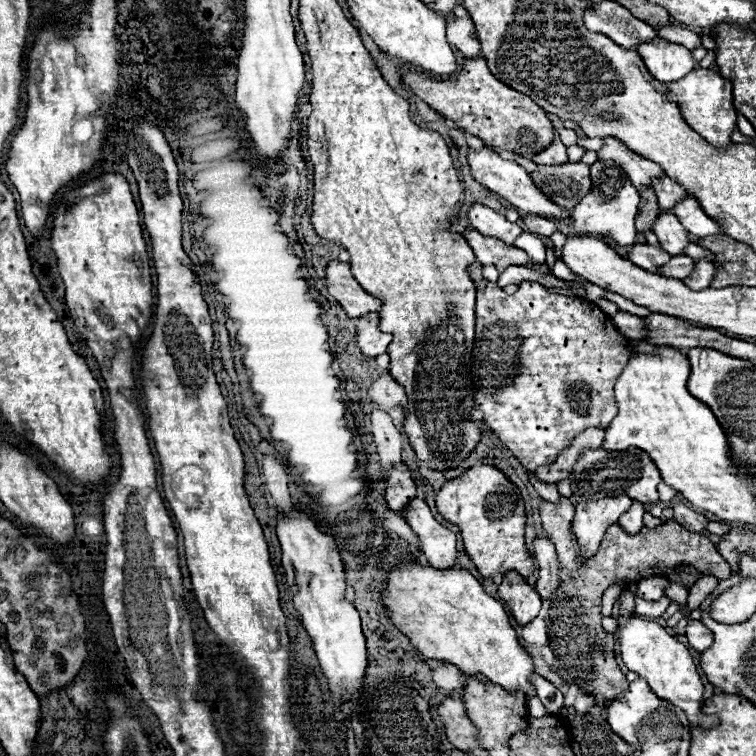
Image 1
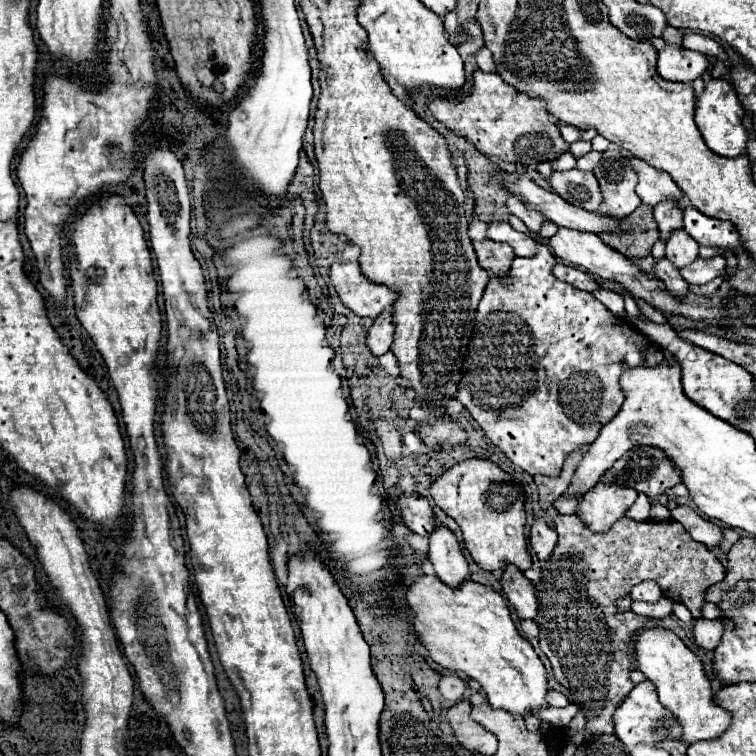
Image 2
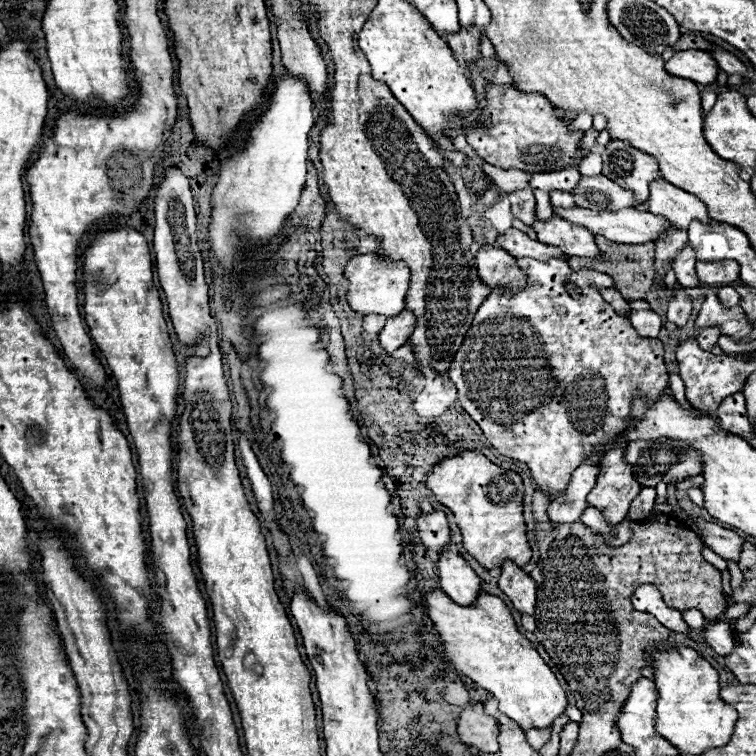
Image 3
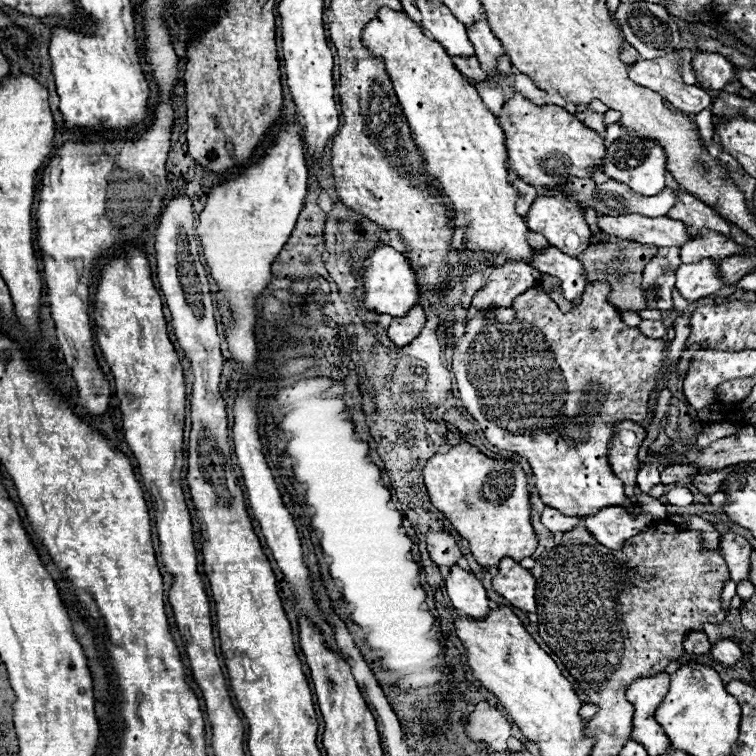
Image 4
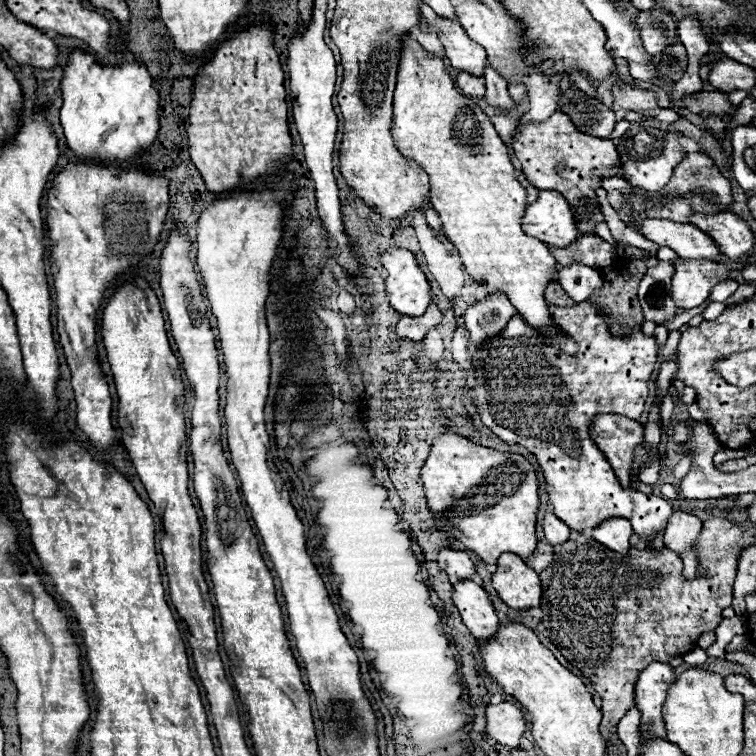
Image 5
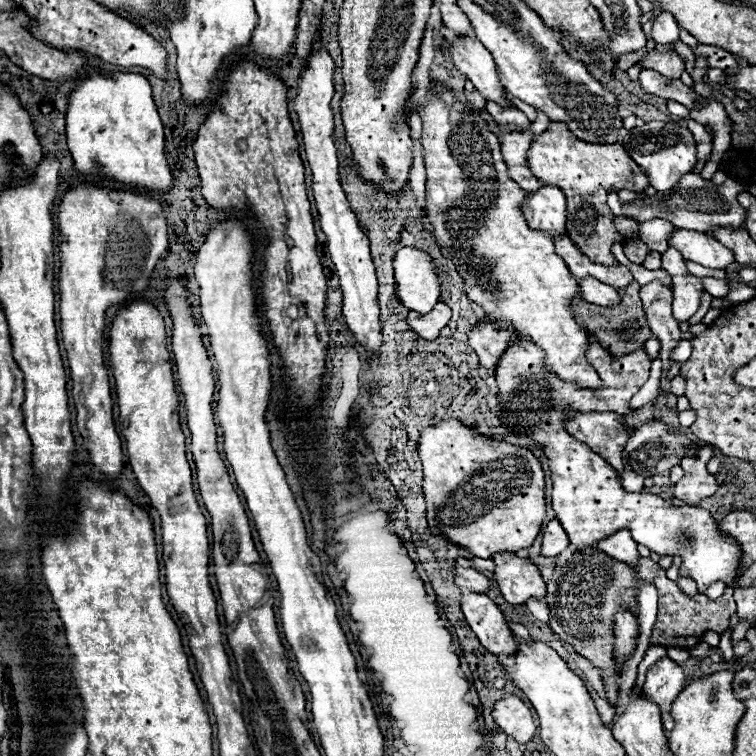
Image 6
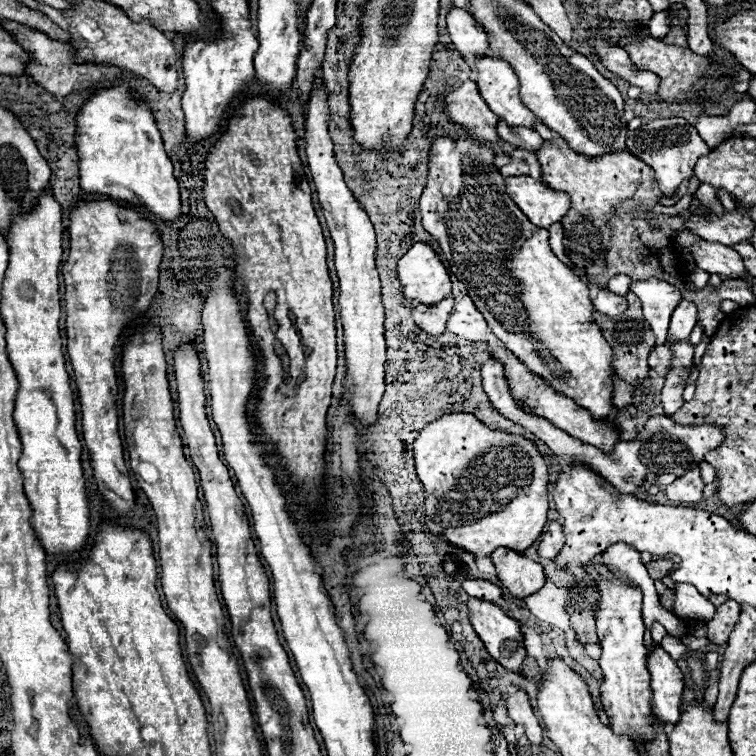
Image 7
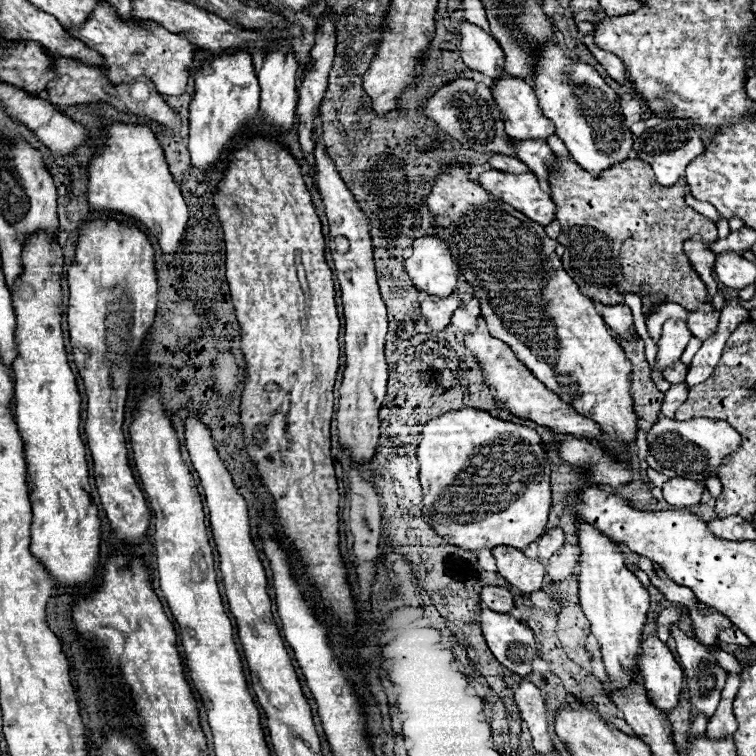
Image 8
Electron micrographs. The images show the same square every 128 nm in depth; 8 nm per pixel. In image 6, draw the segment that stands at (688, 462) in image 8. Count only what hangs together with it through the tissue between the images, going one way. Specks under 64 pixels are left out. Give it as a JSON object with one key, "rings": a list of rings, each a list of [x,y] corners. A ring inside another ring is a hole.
{"rings":[[[484,322],[480,326],[474,326],[474,330],[470,330],[470,346],[474,348],[474,352],[480,358],[480,364],[486,368],[486,372],[490,376],[494,376],[496,372],[496,364],[502,356],[502,352],[506,352],[508,342],[510,342],[510,332],[506,330],[498,330],[492,322]],[[648,420],[638,430],[632,432],[632,436],[622,452],[622,458],[624,458],[624,470],[620,474],[622,488],[626,492],[640,492],[644,488],[646,478],[668,472],[672,466],[678,466],[684,456],[694,456],[694,452],[698,452],[698,448],[700,448],[698,442],[694,442],[684,432],[674,430],[670,424],[666,424],[662,420]]]}

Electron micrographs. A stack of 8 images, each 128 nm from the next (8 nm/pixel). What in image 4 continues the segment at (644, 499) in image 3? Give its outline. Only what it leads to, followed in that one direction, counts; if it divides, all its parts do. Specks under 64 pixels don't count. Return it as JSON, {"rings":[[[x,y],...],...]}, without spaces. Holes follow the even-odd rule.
{"rings":[[[650,456],[648,464],[644,464],[638,472],[638,486],[642,492],[648,494],[652,486],[660,484],[660,472],[658,472],[658,456]]]}

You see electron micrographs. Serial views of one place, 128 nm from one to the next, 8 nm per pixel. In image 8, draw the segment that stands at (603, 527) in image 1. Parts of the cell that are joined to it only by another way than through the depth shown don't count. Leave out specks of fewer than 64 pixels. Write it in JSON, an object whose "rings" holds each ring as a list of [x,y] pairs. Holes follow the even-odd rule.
{"rings":[[[478,316],[478,328],[464,336],[464,346],[478,360],[484,382],[494,392],[494,400],[504,402],[506,408],[514,416],[528,418],[540,426],[554,428],[556,432],[564,432],[564,434],[572,434],[572,436],[586,436],[588,440],[600,438],[600,434],[602,434],[600,426],[594,420],[578,414],[570,404],[562,402],[554,392],[550,392],[546,386],[542,386],[536,380],[536,376],[516,358],[516,354],[510,350],[508,344],[504,344],[502,340],[488,334],[488,328],[486,328],[486,322],[482,316]]]}

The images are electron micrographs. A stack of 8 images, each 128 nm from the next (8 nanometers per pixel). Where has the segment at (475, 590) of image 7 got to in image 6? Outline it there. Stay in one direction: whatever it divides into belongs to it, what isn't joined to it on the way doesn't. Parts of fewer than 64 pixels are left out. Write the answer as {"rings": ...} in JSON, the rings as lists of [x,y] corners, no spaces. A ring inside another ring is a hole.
{"rings":[[[456,566],[454,580],[464,592],[482,592],[482,594],[486,594],[490,590],[490,580],[486,576],[482,576],[480,572],[476,572],[474,568]]]}

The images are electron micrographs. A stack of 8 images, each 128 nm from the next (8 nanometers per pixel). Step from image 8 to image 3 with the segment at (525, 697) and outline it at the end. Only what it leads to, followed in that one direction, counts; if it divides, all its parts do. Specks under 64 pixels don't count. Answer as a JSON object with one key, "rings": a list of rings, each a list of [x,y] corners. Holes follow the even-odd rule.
{"rings":[[[482,702],[466,706],[458,718],[460,740],[482,752],[498,752],[498,720],[484,712]]]}

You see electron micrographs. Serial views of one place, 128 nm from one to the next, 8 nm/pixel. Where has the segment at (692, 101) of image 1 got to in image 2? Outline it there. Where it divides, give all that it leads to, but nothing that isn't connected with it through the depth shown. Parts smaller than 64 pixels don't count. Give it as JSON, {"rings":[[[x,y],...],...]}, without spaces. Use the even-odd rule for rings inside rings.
{"rings":[[[708,80],[704,94],[700,94],[696,100],[696,124],[704,136],[704,142],[712,152],[724,158],[736,158],[746,152],[750,134],[742,124],[744,114],[746,110],[742,108],[734,86],[724,80]]]}

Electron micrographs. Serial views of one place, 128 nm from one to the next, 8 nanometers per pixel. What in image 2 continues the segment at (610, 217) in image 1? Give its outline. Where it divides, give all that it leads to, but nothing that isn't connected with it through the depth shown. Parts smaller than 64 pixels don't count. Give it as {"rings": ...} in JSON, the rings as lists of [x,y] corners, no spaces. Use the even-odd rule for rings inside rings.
{"rings":[[[622,148],[602,152],[602,160],[594,168],[594,174],[602,186],[606,202],[598,208],[598,214],[624,218],[642,202],[636,194],[638,174],[630,168],[628,156],[630,152]]]}

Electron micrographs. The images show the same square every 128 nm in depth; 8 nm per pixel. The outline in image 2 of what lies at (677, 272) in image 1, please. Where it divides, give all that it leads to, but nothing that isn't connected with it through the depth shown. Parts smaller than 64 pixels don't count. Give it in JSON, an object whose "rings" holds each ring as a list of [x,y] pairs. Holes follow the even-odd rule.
{"rings":[[[712,256],[712,258],[698,258],[690,266],[682,268],[680,274],[688,284],[702,286],[718,276],[724,276],[726,270],[726,258],[724,256]]]}

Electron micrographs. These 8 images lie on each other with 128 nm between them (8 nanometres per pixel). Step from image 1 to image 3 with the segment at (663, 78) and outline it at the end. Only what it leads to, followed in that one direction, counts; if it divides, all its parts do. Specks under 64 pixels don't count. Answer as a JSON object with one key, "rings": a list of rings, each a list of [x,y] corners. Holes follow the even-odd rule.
{"rings":[[[704,50],[676,52],[666,62],[666,70],[678,78],[686,78],[686,80],[692,80],[692,82],[704,84],[704,86],[712,86],[720,72],[712,54],[704,52]]]}

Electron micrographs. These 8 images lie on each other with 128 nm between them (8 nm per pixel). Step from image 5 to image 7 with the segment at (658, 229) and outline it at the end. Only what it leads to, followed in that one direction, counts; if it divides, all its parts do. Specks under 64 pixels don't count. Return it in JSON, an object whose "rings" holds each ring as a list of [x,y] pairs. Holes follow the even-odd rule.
{"rings":[[[700,240],[698,244],[692,246],[692,258],[696,266],[706,270],[708,274],[720,274],[732,280],[746,278],[744,260],[730,246],[710,244],[706,240]]]}

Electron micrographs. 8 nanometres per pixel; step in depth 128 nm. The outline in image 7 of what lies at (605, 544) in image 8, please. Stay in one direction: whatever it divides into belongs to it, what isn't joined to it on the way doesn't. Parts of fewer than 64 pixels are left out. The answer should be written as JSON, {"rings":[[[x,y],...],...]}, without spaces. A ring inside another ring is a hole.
{"rings":[[[612,574],[612,580],[598,580],[598,602],[594,608],[596,614],[596,632],[602,646],[600,668],[604,672],[604,680],[600,686],[600,698],[606,714],[612,720],[612,730],[616,734],[632,736],[634,744],[642,746],[642,738],[654,736],[652,730],[652,692],[650,692],[650,676],[646,668],[648,648],[644,646],[644,620],[642,620],[642,592],[638,586],[620,580]]]}

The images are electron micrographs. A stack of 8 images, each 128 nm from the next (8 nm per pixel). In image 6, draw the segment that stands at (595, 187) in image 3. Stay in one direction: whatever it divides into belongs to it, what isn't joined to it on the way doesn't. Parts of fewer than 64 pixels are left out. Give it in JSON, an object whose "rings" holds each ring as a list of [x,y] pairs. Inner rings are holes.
{"rings":[[[686,174],[682,180],[674,186],[672,192],[648,192],[644,196],[644,208],[626,208],[626,214],[634,218],[636,222],[646,222],[654,218],[662,218],[672,222],[676,228],[696,230],[704,234],[712,234],[714,228],[742,228],[744,220],[748,218],[748,212],[738,204],[736,196],[744,192],[746,186],[740,180],[728,178],[724,186],[716,186],[708,180],[704,180],[700,174]]]}

